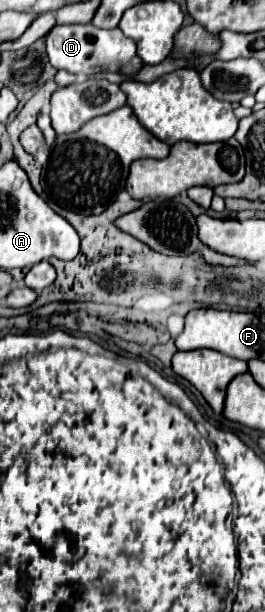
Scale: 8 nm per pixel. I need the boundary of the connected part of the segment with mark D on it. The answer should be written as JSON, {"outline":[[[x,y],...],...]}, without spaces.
{"outline":[[[92,23],[88,25],[56,25],[46,37],[46,51],[50,55],[50,63],[56,69],[66,69],[70,73],[88,73],[94,67],[100,71],[114,71],[132,75],[142,67],[142,59],[136,55],[136,43],[120,29],[98,29]]]}

